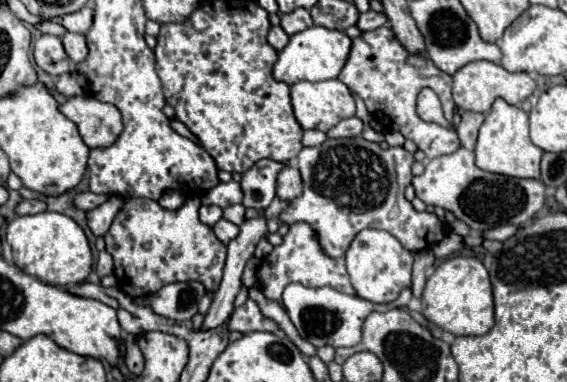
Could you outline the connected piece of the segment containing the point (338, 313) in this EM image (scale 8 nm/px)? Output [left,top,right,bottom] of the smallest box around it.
[282,283,412,347]

